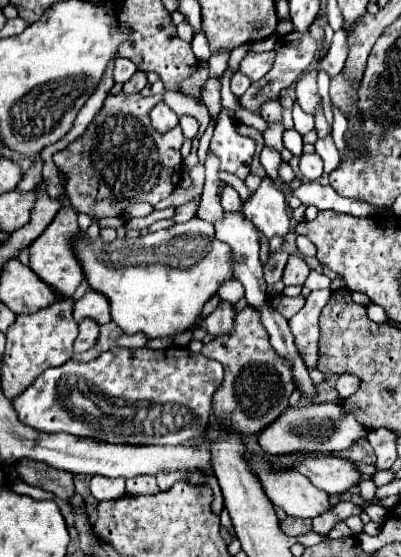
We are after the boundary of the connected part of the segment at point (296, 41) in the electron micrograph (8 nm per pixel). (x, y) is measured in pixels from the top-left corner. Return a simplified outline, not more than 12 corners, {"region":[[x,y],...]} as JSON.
{"region":[[290,32],[276,42],[272,70],[240,96],[260,114],[312,64],[318,44]]}

